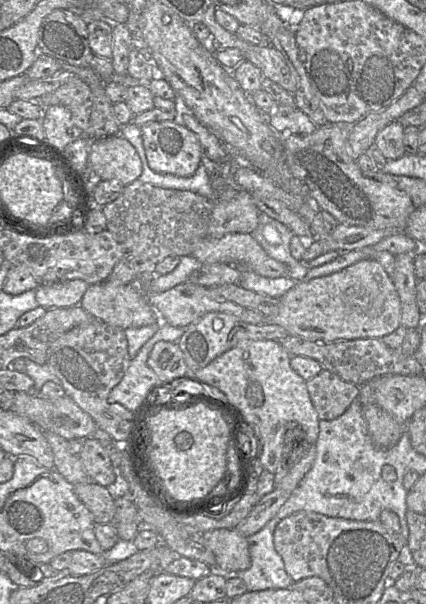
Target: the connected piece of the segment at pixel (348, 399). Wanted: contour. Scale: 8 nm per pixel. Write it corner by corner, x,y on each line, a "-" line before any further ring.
329,370
306,381
306,387
318,418
331,421
341,416
358,399
360,386
346,382

